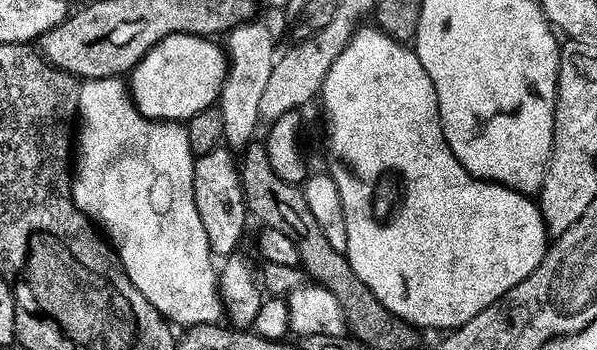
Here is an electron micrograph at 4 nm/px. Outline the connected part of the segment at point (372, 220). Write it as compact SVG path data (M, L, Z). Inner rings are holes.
M365 28L357 29L352 43L342 52L342 56L338 56L338 60L334 64L334 68L330 68L330 76L326 76L324 81L324 89L322 91L322 102L324 98L324 118L328 121L328 158L332 161L330 173L333 180L338 184L338 192L342 196L342 208L346 214L346 224L348 225L348 252L347 258L350 265L353 266L354 272L358 274L359 280L366 284L366 287L374 294L374 296L384 305L390 313L402 320L408 322L410 325L419 328L421 331L428 332L428 330L444 330L443 332L451 332L457 330L459 326L470 324L470 320L474 320L474 316L478 316L482 312L486 312L486 308L490 308L498 300L502 300L507 296L511 290L518 288L518 284L522 284L522 280L526 280L538 268L538 264L542 264L542 260L548 255L548 248L550 245L550 235L544 217L540 211L539 205L529 195L520 194L518 191L509 190L505 186L497 185L495 182L484 181L475 178L474 175L468 174L466 168L459 163L455 158L454 152L447 144L446 136L443 134L443 126L440 123L440 105L436 102L438 100L438 92L434 88L434 84L430 80L430 76L426 72L426 68L422 68L422 60L415 52L415 49L409 48L405 43L395 42L390 36L386 36L378 28L371 28L372 30L364 30ZM396 173L398 177L404 181L404 199L400 202L400 207L396 210L396 215L393 216L389 222L383 222L382 219L376 215L376 189L380 186L380 181L383 180L387 174Z

